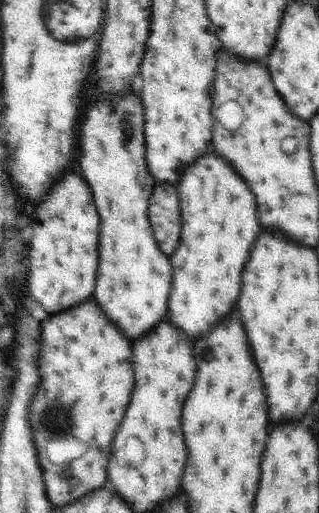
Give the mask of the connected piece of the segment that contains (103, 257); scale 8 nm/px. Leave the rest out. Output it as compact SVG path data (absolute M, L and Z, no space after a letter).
M90 87L90 97L92 101L80 125L78 163L100 213L96 299L120 331L130 339L138 339L166 317L172 289L172 265L160 251L146 213L154 177L144 157L144 109L140 97L132 93L106 97L98 87Z

